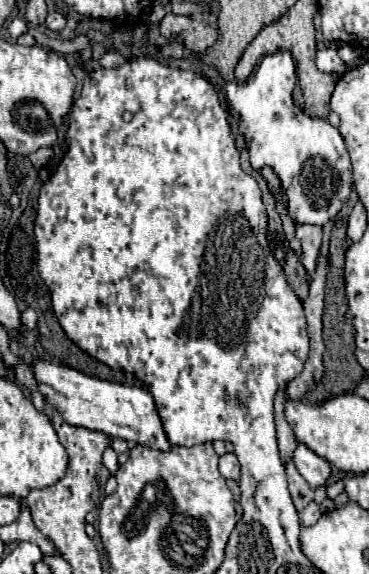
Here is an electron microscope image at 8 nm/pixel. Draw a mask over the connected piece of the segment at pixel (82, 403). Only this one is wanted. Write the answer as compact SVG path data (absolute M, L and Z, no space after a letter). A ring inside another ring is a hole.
M34 359L30 363L30 369L34 373L38 391L64 417L66 423L102 431L110 437L126 439L132 445L140 443L140 445L148 445L148 447L160 449L160 451L168 451L172 447L162 429L154 399L146 389L88 377L72 367L56 365L56 363L50 363L44 359Z

